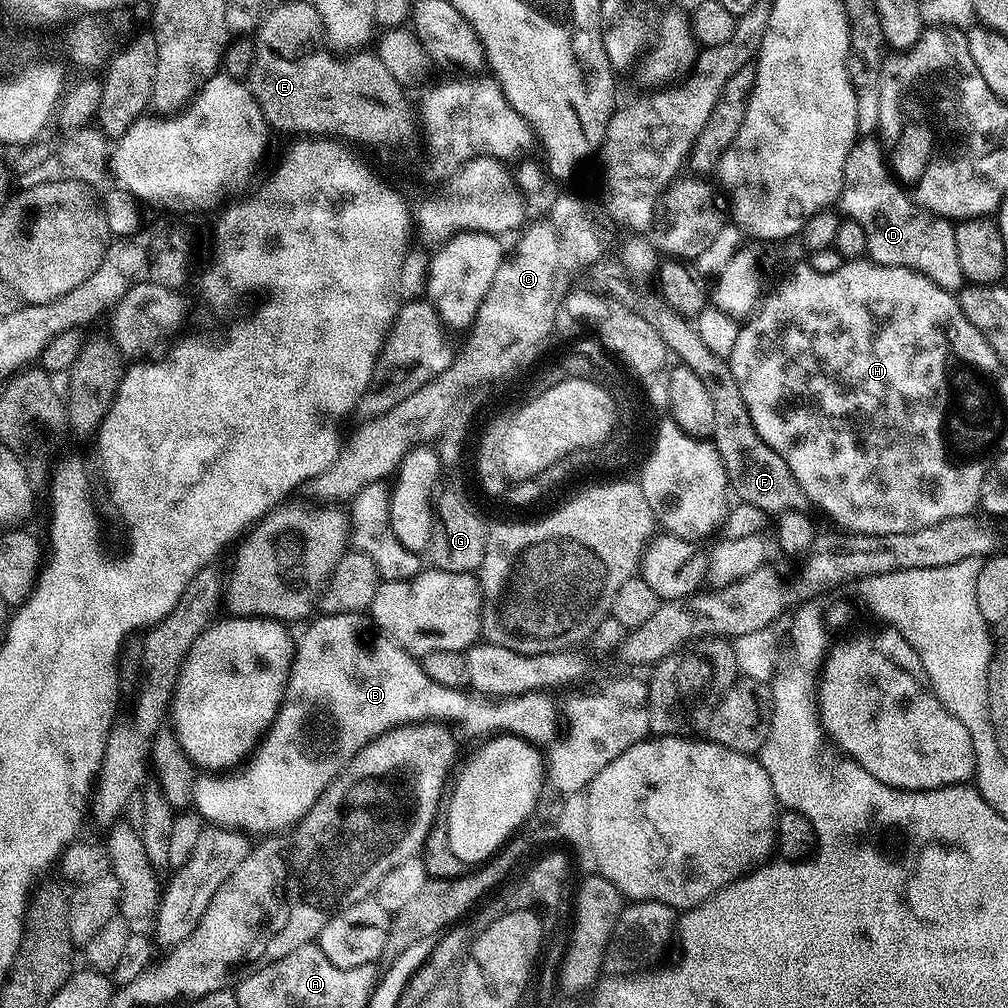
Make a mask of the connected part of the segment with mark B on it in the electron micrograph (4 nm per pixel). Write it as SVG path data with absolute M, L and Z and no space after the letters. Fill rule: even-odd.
M359 612L333 616L320 614L308 626L304 637L301 640L299 637L295 645L292 669L276 720L260 741L254 755L243 765L242 770L231 774L197 775L192 804L205 821L219 828L243 830L248 834L276 832L279 828L291 829L312 809L314 802L318 802L320 795L332 785L340 771L383 732L400 728L400 720L416 720L416 716L452 716L455 720L464 720L472 732L497 728L501 734L521 736L523 740L537 746L551 745L557 739L556 727L559 724L561 727L562 716L559 711L556 713L556 704L548 697L551 695L527 692L521 696L495 700L481 698L476 694L467 696L467 691L458 688L438 686L438 682L430 682L430 678L426 678L426 672L422 670L417 657L377 631L371 619Z

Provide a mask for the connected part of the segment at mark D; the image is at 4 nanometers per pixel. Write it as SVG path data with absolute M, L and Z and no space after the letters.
M870 136L859 139L851 148L846 158L846 165L843 167L843 188L838 201L841 211L864 229L867 242L866 254L872 263L900 265L903 268L914 269L948 292L959 293L965 283L965 278L962 274L962 266L959 265L958 246L954 239L956 230L953 223L925 211L911 198L909 193L907 195L892 176L884 162L882 152L884 153L884 150L879 141Z

